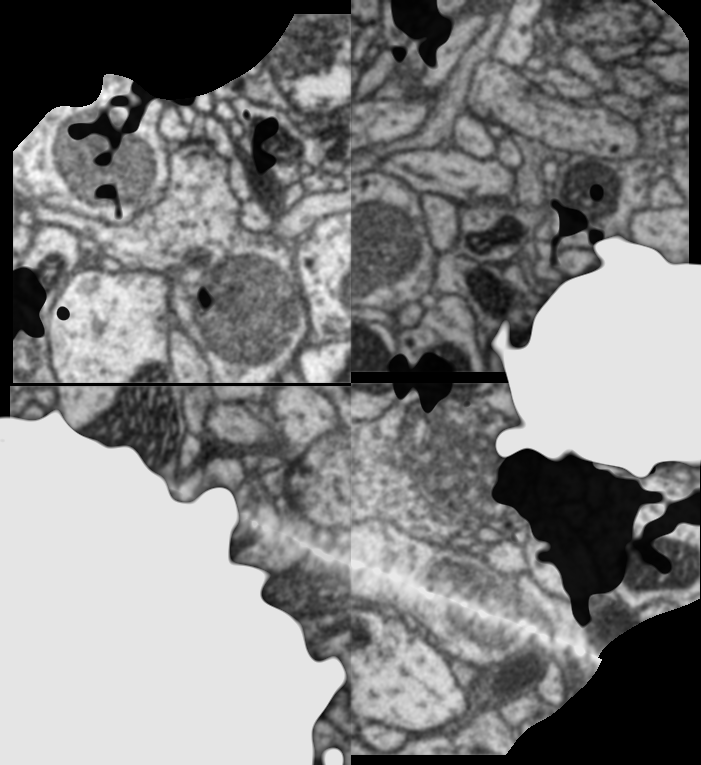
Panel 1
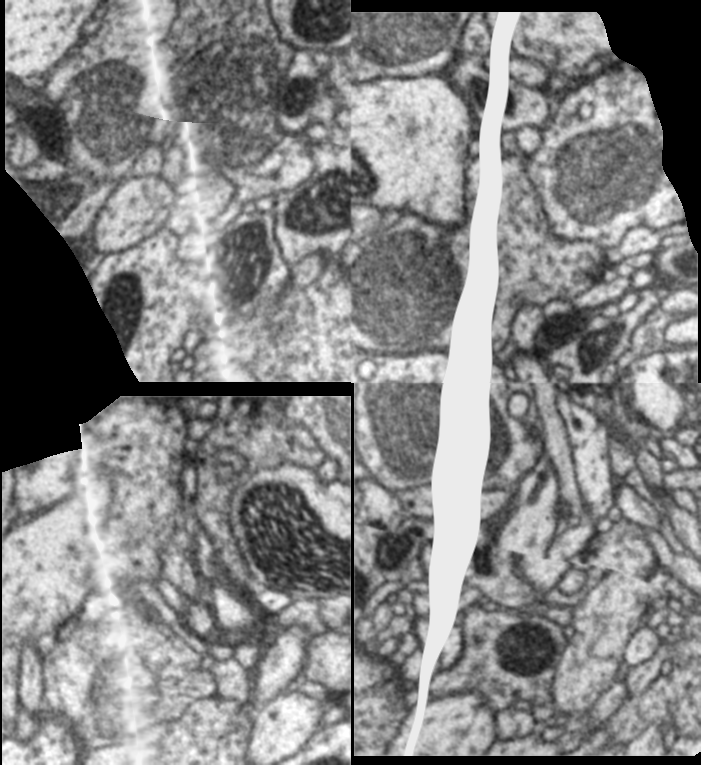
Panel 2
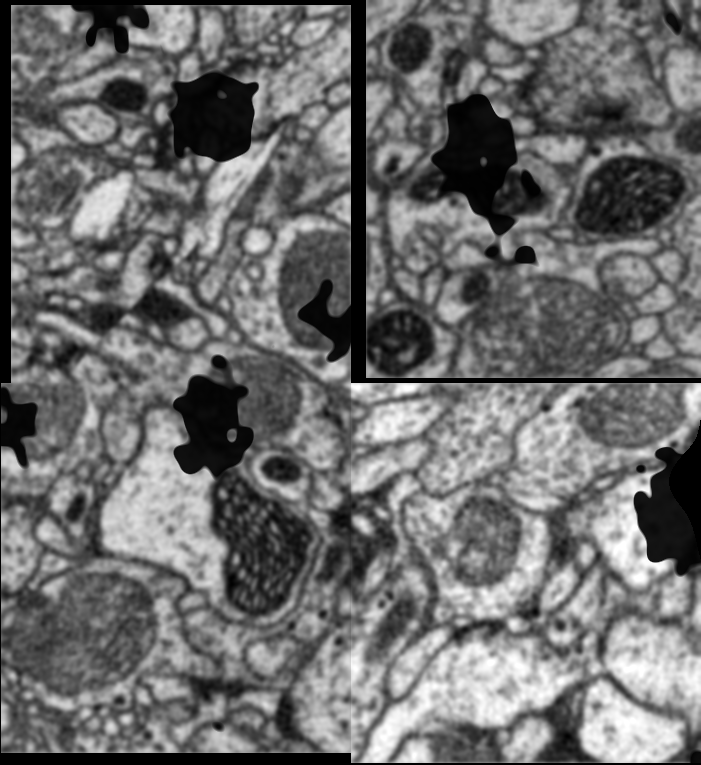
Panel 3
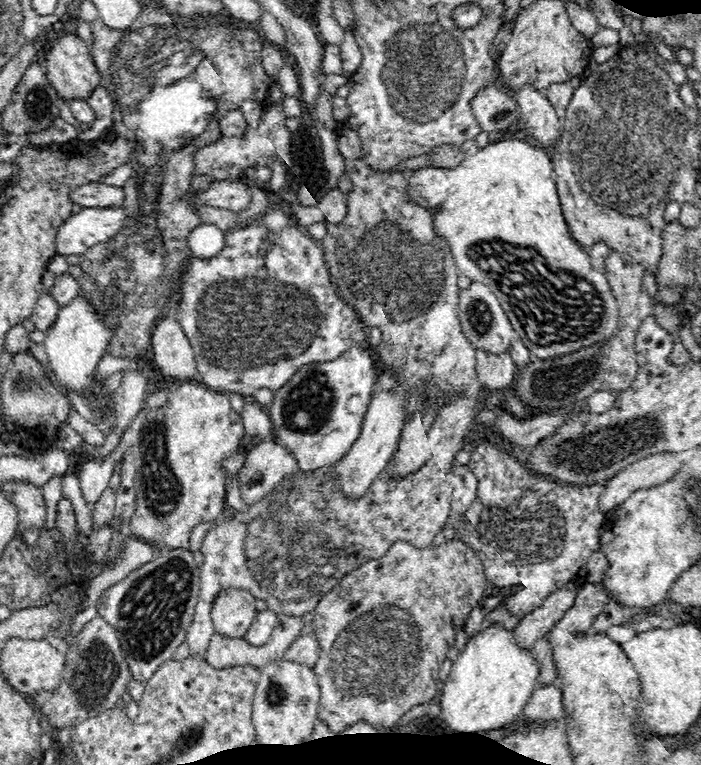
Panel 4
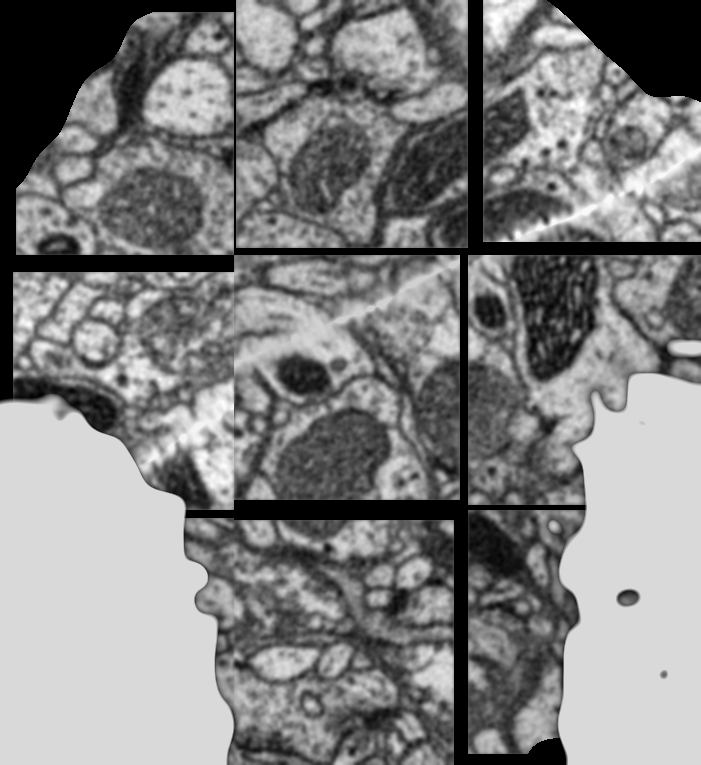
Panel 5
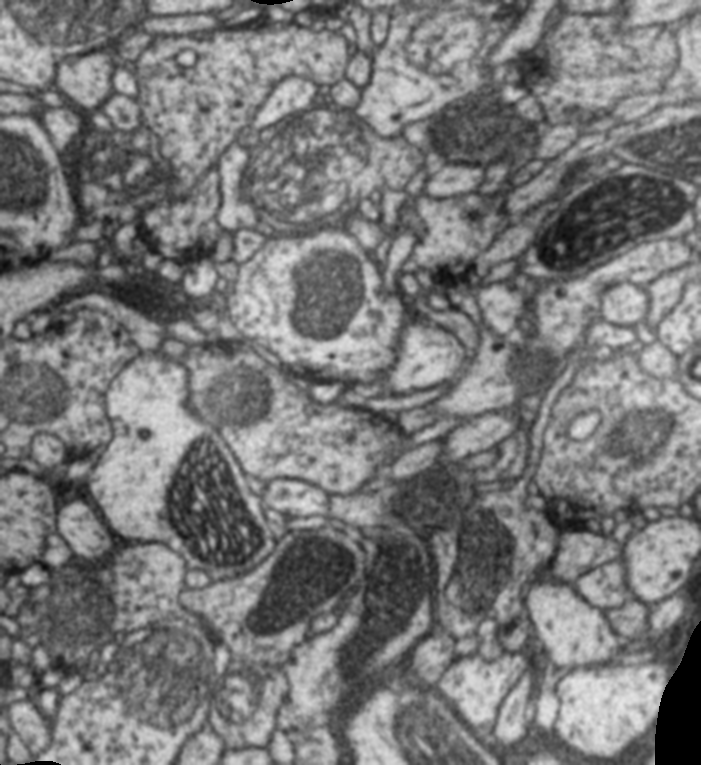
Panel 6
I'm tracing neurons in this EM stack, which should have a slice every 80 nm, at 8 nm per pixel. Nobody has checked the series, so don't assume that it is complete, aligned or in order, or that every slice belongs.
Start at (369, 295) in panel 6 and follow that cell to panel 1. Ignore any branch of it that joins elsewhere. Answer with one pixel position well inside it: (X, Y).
(373, 250)

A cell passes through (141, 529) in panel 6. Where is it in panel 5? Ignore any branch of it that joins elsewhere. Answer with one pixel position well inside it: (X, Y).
(592, 374)

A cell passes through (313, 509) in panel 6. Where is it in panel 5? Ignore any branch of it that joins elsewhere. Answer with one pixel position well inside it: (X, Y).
(487, 304)

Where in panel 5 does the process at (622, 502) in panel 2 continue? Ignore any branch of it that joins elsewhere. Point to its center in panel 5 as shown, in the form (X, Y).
(337, 658)

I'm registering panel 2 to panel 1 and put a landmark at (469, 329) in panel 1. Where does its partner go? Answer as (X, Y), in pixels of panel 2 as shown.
(345, 121)

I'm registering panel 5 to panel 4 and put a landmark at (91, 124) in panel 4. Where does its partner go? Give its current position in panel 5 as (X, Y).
(388, 720)

